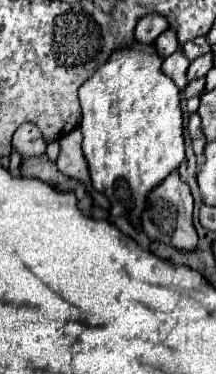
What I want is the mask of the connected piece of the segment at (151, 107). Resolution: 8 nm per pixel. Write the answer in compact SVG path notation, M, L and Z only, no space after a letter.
M134 41L128 47L116 49L108 61L98 67L98 71L80 85L78 97L82 105L80 131L84 135L82 151L88 161L92 187L104 193L112 203L112 217L126 217L132 223L138 223L140 213L144 211L146 195L156 187L164 177L178 169L184 159L184 137L182 137L182 107L180 107L180 89L170 77L160 69L162 57L156 53L154 43L146 45Z

